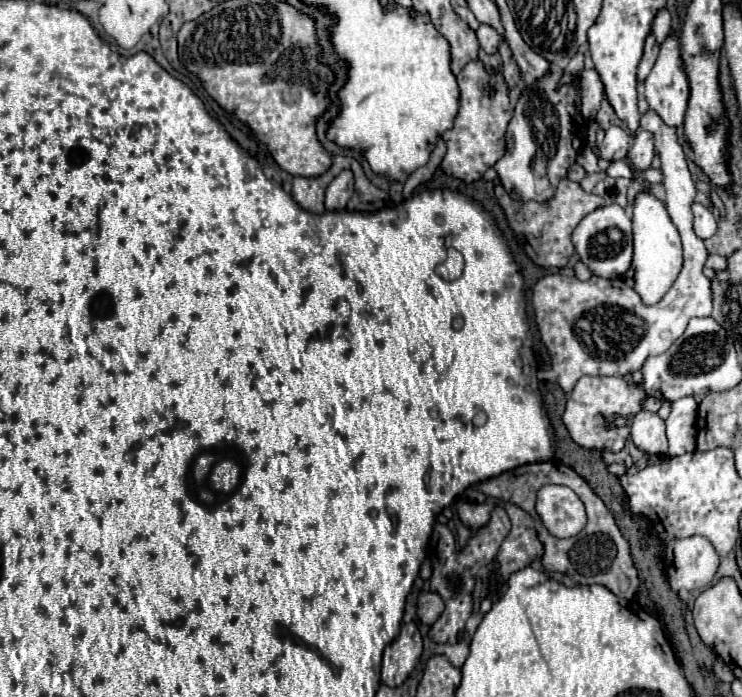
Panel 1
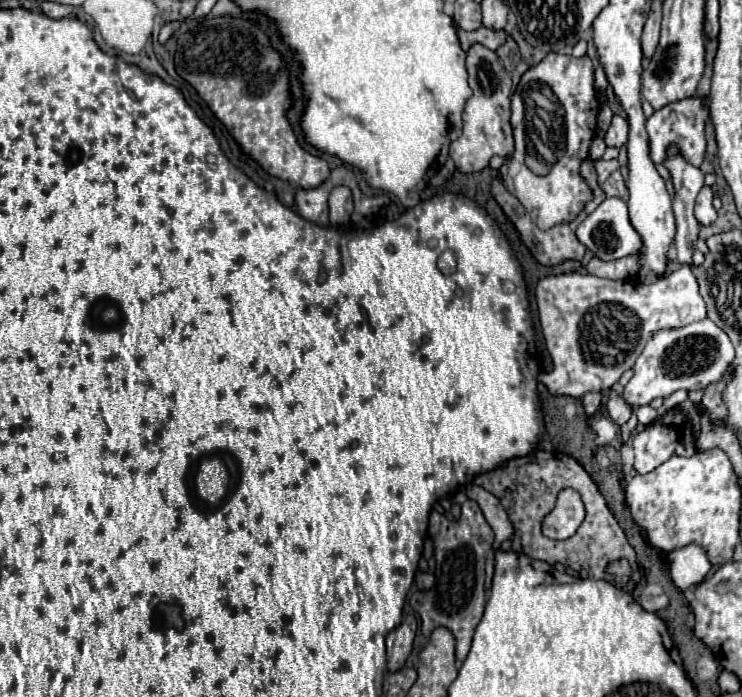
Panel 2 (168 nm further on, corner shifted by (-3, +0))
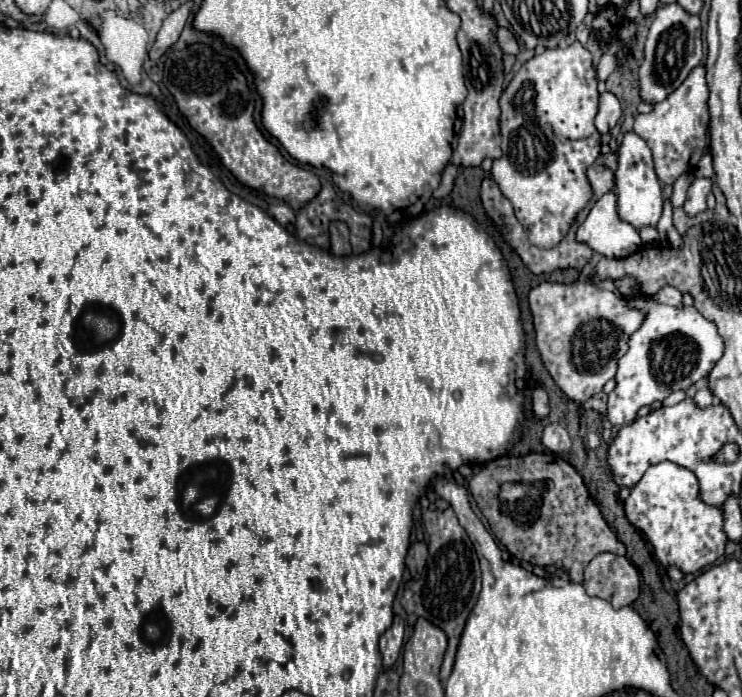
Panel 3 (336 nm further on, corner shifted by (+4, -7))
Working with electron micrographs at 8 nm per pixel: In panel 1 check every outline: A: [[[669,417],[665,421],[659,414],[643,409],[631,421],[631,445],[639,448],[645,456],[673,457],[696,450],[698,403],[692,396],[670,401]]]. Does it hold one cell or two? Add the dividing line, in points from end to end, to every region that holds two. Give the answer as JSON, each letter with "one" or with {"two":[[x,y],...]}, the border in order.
{"A":{"two":[[665,421],[665,434],[670,456]]}}

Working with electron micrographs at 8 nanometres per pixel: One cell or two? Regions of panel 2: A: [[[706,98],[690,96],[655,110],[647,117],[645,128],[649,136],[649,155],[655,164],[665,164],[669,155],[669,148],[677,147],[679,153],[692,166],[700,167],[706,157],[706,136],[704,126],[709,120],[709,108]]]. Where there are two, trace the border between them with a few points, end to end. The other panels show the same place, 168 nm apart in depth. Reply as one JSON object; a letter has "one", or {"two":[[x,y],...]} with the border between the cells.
{"A":"one"}

